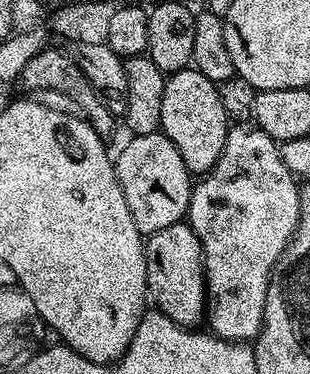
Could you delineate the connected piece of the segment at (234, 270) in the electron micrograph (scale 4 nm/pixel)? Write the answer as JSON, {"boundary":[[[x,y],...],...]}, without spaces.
{"boundary":[[[256,124],[234,125],[217,170],[200,183],[201,191],[192,195],[191,214],[208,246],[208,260],[215,279],[215,314],[221,317],[221,326],[226,331],[248,331],[258,317],[267,271],[283,234],[281,225],[285,213],[288,215],[291,210],[288,169],[278,143],[266,130]]]}

